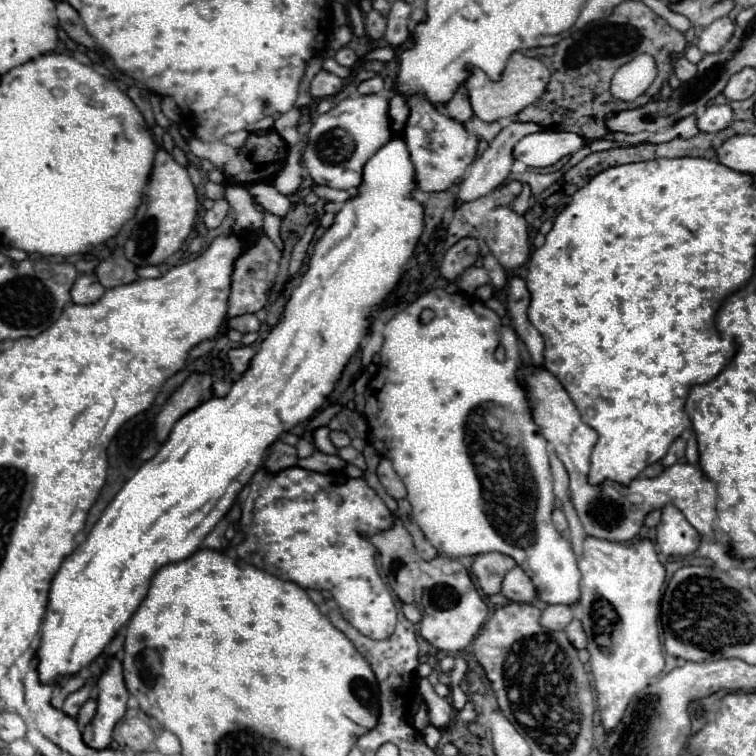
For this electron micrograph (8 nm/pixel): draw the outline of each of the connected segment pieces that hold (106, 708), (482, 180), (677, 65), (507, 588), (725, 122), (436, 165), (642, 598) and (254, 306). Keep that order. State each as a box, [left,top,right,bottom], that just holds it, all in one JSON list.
[[84,658,128,750],[458,120,542,204],[674,56,696,82],[502,566,536,602],[698,104,734,132],[404,94,478,192],[580,536,666,732],[228,236,280,316]]

